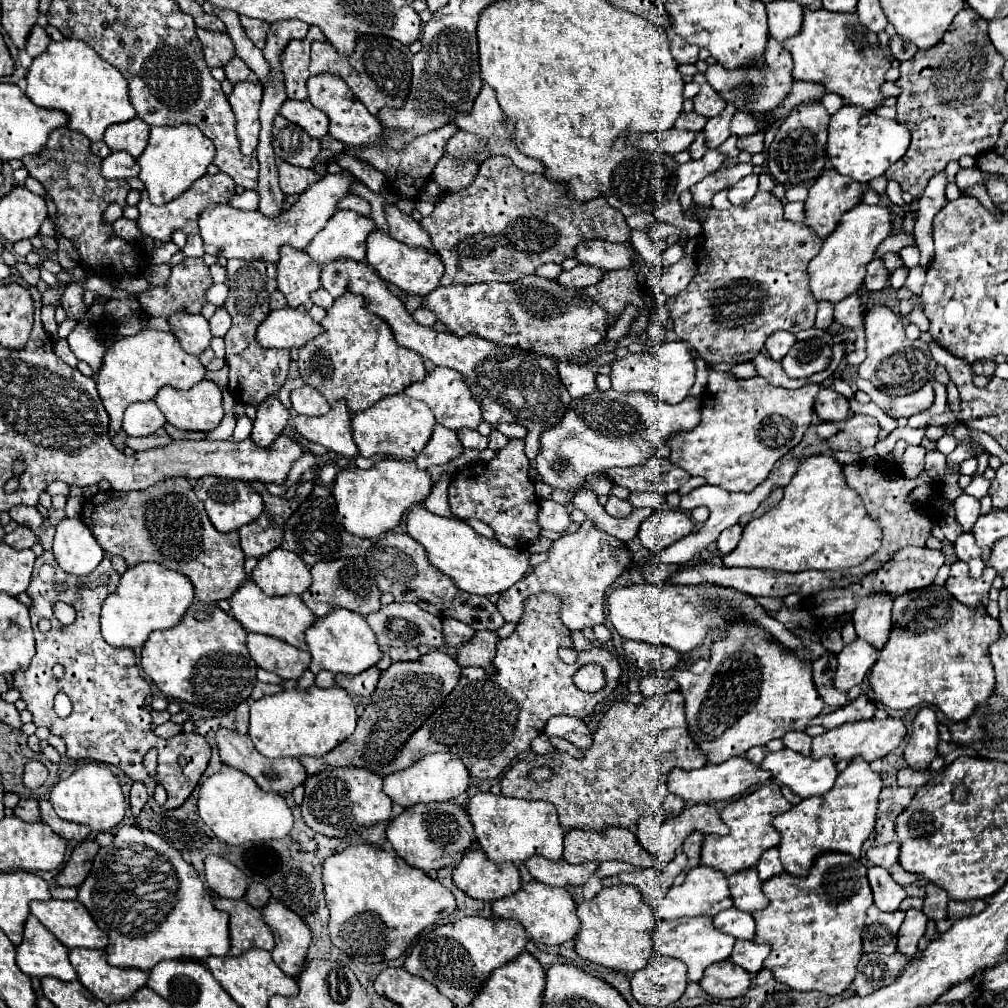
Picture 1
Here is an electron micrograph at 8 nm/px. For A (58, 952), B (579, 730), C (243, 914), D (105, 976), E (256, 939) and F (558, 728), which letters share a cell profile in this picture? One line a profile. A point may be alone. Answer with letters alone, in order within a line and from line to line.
A
B F
C E
D

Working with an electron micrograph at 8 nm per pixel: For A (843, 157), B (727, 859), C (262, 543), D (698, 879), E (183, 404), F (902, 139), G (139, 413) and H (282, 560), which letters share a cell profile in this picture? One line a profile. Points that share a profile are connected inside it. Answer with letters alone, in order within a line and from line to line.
A F
B
C
D
E
G
H

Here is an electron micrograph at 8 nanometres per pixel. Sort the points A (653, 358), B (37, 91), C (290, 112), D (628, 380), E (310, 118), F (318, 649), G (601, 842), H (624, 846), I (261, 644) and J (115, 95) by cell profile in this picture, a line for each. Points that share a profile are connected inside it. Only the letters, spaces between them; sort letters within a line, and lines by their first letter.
A D
B J
C E
F
G H
I

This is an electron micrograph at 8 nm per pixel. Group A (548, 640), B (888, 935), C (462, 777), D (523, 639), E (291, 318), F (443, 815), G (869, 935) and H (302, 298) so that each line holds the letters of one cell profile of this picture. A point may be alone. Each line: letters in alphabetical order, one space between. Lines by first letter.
A D
B G
C
E
F
H

